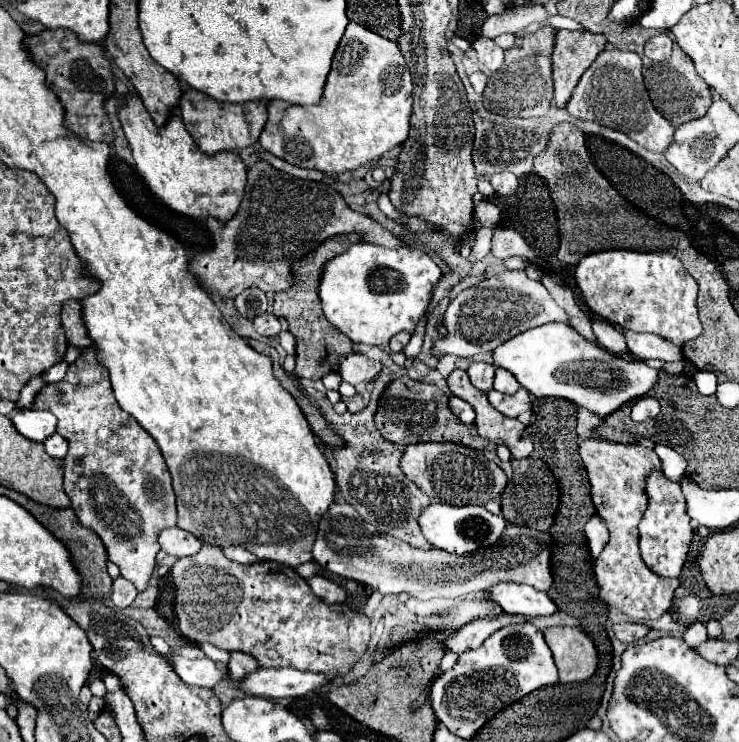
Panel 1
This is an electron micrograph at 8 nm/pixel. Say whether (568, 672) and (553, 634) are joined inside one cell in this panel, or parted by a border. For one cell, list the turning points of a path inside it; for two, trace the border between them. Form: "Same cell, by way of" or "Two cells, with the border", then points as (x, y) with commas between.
Same cell, by way of (566, 652)

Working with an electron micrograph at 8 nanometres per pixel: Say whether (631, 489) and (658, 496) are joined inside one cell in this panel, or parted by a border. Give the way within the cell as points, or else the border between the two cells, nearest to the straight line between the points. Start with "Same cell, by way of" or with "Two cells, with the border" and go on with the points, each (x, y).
Two cells, with the border (662, 471), (657, 469), (650, 471), (650, 474), (645, 478), (645, 492), (647, 493), (648, 504), (638, 527), (640, 534), (638, 545), (640, 548)

